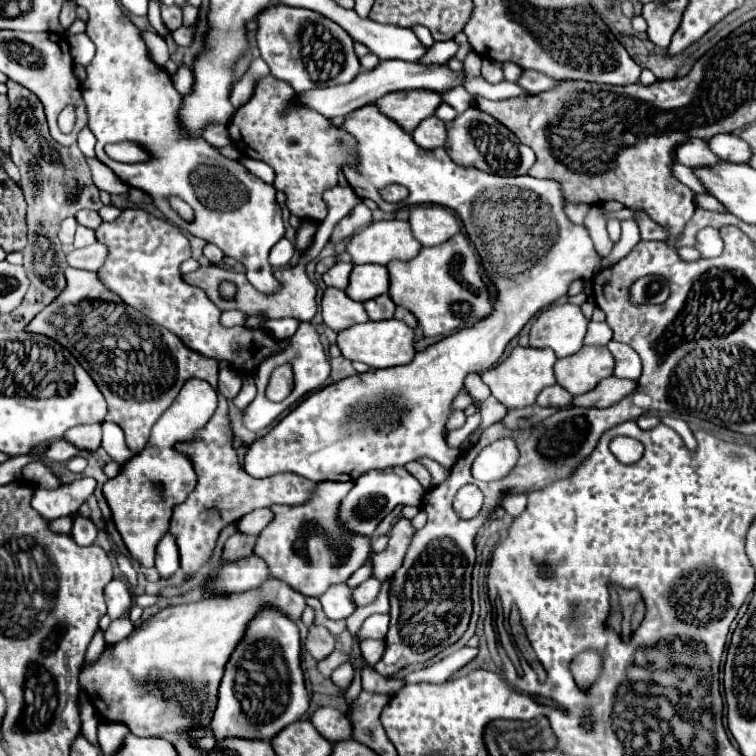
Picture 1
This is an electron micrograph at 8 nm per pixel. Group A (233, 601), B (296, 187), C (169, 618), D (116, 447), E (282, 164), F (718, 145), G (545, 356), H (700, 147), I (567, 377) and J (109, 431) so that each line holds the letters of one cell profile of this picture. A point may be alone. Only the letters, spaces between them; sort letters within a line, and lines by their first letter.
A C
B E
D J
F
G
H
I

